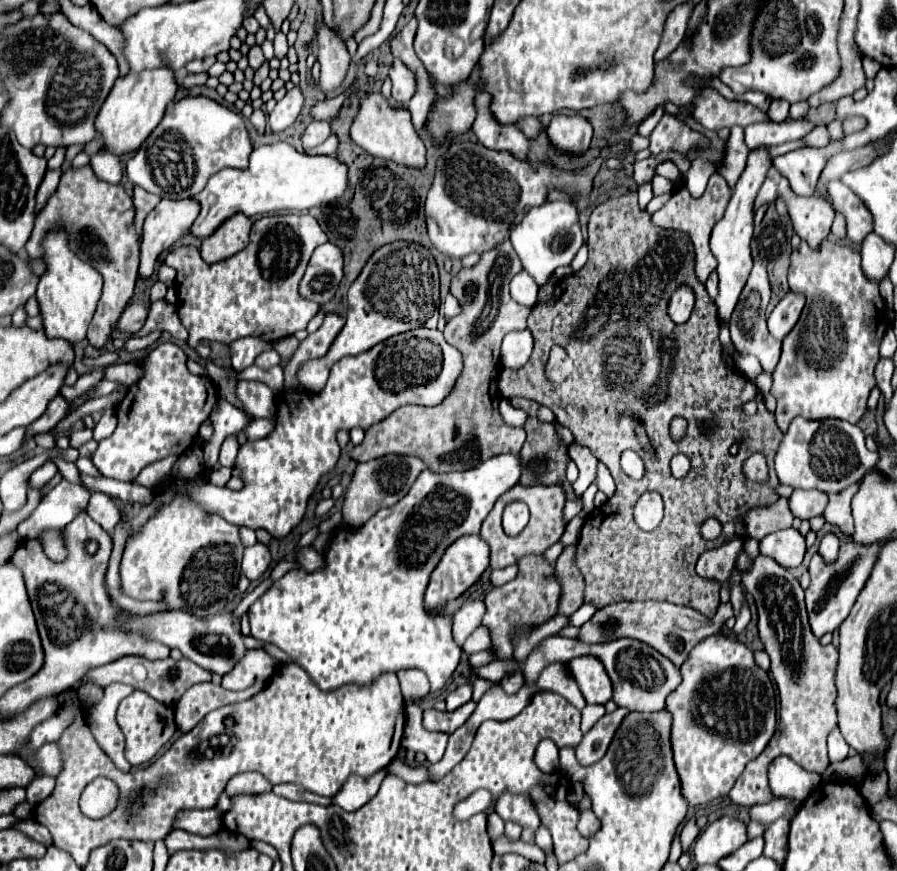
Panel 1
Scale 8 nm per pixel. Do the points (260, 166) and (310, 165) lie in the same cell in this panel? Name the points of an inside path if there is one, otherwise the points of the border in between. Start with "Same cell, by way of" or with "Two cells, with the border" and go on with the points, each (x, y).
Same cell, by way of (285, 170)

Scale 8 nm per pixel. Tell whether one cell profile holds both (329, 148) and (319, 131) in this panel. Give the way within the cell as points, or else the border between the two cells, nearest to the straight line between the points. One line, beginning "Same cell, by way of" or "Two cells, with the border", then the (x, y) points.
Two cells, with the border (305, 150), (318, 147), (332, 135)

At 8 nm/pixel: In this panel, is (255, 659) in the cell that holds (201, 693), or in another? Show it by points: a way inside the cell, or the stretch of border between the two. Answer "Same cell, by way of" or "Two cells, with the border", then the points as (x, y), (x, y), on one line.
Two cells, with the border (221, 685), (226, 690), (242, 691), (254, 685), (254, 682), (256, 682), (257, 679), (269, 679)

